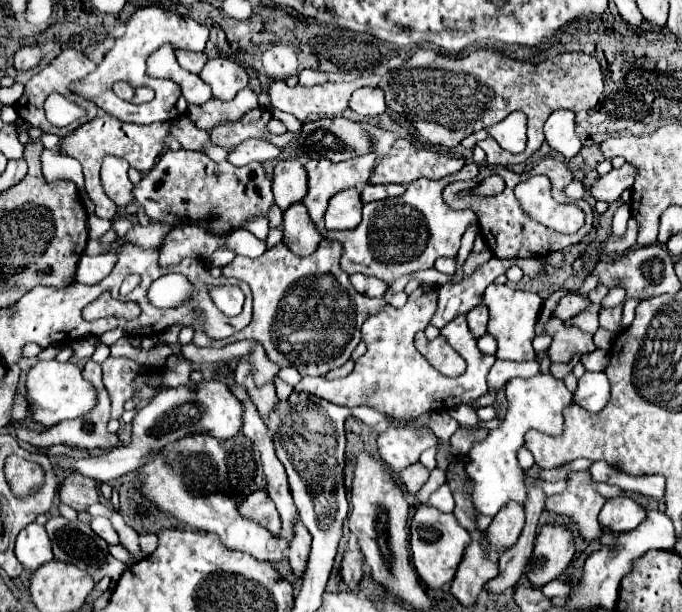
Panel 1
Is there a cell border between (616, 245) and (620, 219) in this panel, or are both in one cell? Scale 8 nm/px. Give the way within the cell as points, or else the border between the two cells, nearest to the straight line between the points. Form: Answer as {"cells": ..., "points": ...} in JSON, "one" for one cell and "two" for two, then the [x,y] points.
{"cells":"two","points":[[612,235],[623,237],[625,235],[625,232],[627,231],[628,220],[632,217]]}

